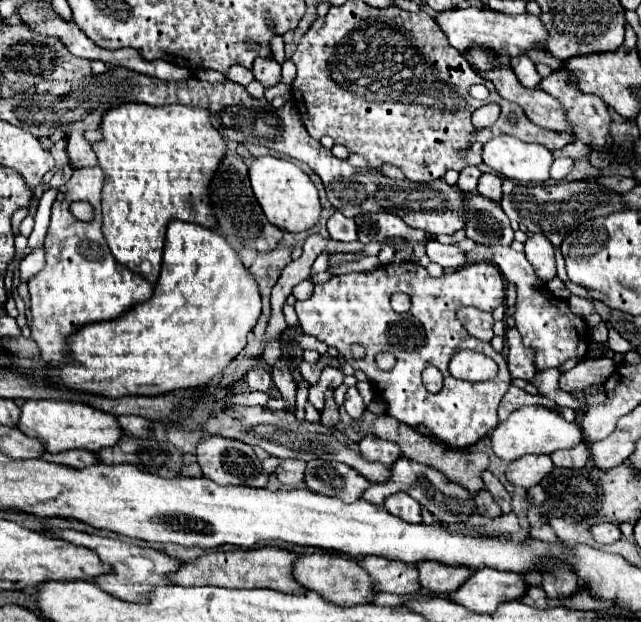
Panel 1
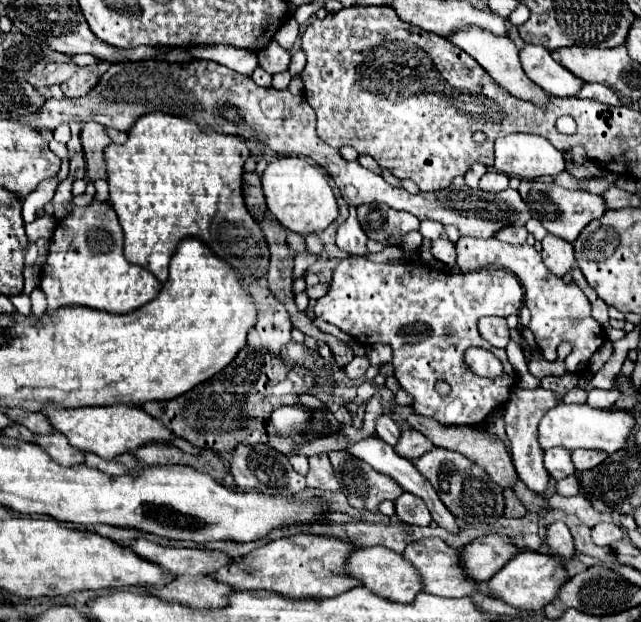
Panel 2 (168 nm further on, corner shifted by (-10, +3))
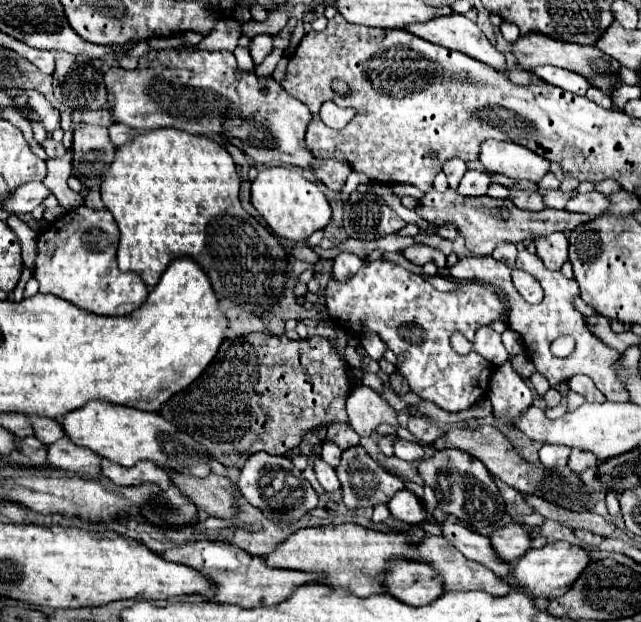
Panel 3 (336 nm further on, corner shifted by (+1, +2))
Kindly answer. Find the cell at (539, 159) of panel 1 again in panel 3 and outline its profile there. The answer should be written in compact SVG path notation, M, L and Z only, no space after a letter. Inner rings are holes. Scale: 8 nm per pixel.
M484 140L478 160L488 172L498 172L516 180L540 182L550 168L550 162L532 150L500 140Z

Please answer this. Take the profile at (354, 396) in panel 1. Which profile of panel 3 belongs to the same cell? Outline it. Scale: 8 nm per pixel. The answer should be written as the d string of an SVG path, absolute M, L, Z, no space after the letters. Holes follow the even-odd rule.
M398 438L396 446L394 446L394 454L402 460L408 460L408 462L414 462L414 460L422 460L426 456L424 448L420 444L414 444L414 442L406 442L402 438Z

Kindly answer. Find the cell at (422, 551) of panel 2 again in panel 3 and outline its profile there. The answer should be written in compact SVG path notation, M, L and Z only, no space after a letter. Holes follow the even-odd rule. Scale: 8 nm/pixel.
M426 534L422 538L422 544L418 546L422 558L436 570L440 572L440 576L444 578L444 588L446 592L460 592L460 590L482 590L486 594L492 594L492 596L506 596L512 592L512 586L504 580L504 578L498 578L494 572L490 572L488 568L484 568L482 564L476 564L474 560L468 560L460 550L456 550L452 544L448 544L446 538L442 536L432 536L432 534Z

